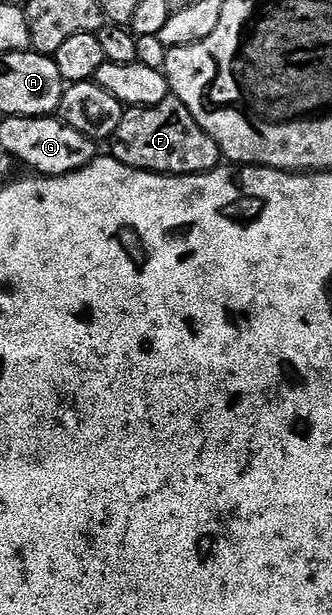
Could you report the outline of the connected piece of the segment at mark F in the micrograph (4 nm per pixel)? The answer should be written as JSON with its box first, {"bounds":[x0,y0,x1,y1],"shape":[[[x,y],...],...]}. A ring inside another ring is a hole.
{"bounds":[110,96,221,174],"shape":[[[174,96],[161,100],[161,104],[124,109],[123,119],[110,146],[110,157],[129,168],[147,170],[150,174],[204,174],[214,170],[221,162],[217,144],[201,128],[201,124],[193,120],[189,108],[185,108],[185,104],[181,104],[181,100]]]}

